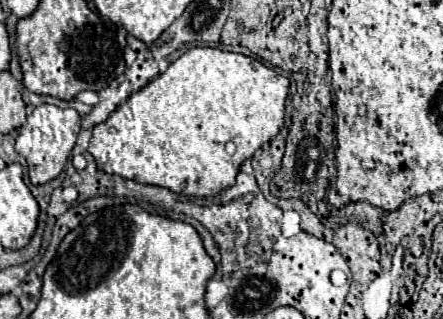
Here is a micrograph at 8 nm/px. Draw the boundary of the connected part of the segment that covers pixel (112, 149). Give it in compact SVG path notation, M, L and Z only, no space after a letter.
M193 47L173 61L165 73L157 75L147 87L119 105L107 121L95 125L87 151L103 173L141 185L165 187L171 193L211 197L233 187L241 163L251 159L263 143L279 133L283 127L287 93L289 79L251 57L213 47Z

